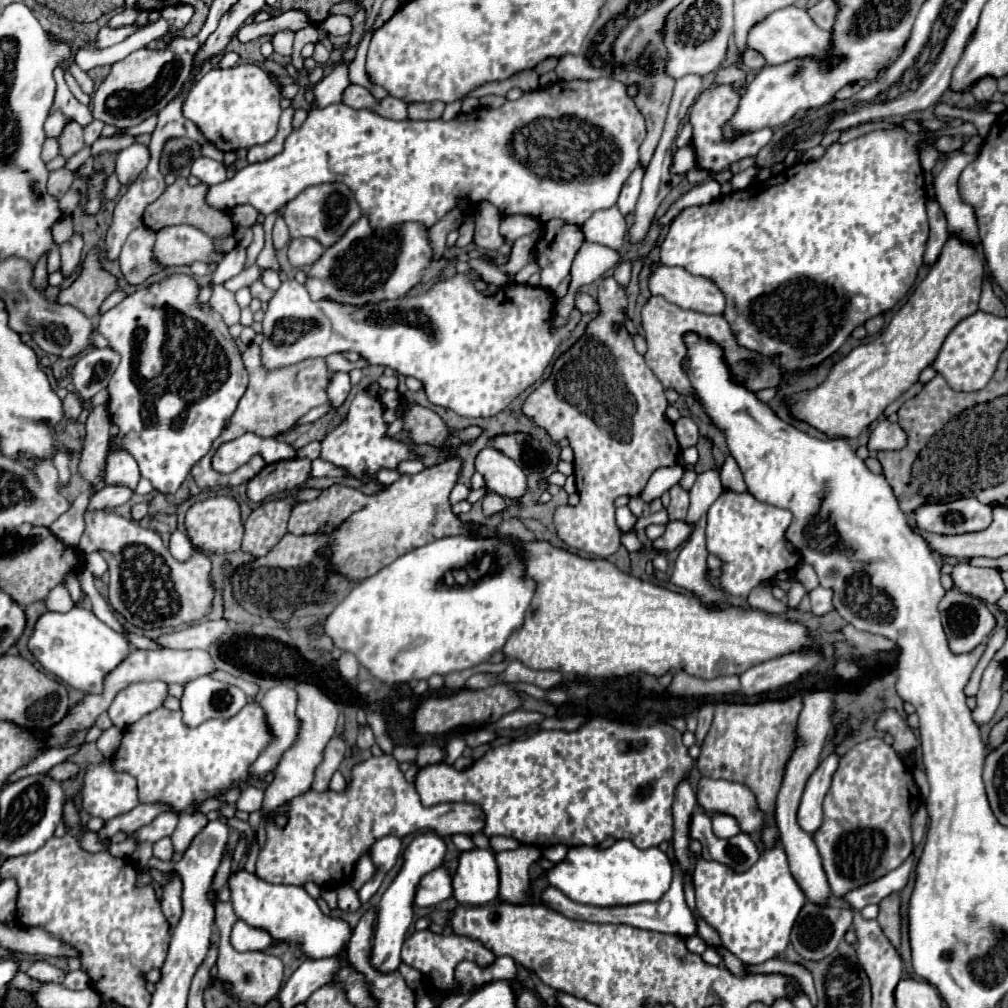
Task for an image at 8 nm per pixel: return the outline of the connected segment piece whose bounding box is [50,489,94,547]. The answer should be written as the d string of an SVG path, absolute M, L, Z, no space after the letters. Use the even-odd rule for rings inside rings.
M92 489L90 493L82 493L82 495L72 503L72 509L66 511L60 519L56 519L56 521L50 525L50 531L52 531L64 545L78 547L80 535L82 535L82 531L84 531L84 517L82 517L82 513L86 511L92 493L94 493L94 489Z

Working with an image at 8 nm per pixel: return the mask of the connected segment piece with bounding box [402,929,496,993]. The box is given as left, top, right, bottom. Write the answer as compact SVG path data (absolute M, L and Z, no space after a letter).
M430 929L412 933L404 941L404 947L402 947L402 963L410 965L410 967L414 967L414 969L418 969L422 973L422 977L426 979L428 993L448 993L454 987L458 987L456 967L462 961L472 961L478 967L486 969L496 961L496 955L476 939L470 939L470 937L464 937L464 935L456 935L456 933L438 935L438 933L430 931Z

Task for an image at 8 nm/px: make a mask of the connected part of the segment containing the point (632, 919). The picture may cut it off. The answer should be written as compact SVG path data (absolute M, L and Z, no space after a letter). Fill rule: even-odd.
M676 867L676 875L672 879L670 889L656 901L656 903L634 903L628 907L588 907L582 903L576 903L568 899L560 889L556 887L546 887L542 893L542 903L546 903L550 909L570 917L570 919L582 919L582 921L596 921L596 923L626 923L632 927L640 929L650 929L650 931L660 931L660 933L672 933L680 937L690 937L696 933L696 921L684 901L684 889L682 889L682 877Z

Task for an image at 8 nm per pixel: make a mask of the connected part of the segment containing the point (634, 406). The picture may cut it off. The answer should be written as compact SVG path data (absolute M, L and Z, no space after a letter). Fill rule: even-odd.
M606 277L598 287L598 315L586 325L584 335L566 351L562 353L554 365L548 379L540 383L522 403L522 413L542 429L548 431L552 441L568 439L570 447L574 451L574 477L576 487L580 495L580 503L576 507L564 505L556 509L554 525L558 529L558 537L574 549L606 557L618 551L620 543L614 543L614 539L600 539L600 527L612 525L612 513L614 513L614 499L628 495L638 497L648 477L660 469L660 467L672 467L678 463L678 451L674 447L680 447L674 425L666 417L668 401L664 397L664 387L656 379L656 375L646 365L644 357L634 349L634 341L630 333L624 327L626 307L628 299L624 289L616 283L614 277Z

